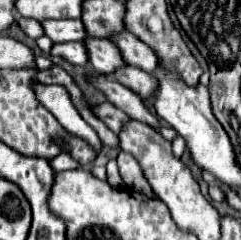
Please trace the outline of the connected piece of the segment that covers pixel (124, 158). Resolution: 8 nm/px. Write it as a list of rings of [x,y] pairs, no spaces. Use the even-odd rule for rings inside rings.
[[[121,151],[119,157],[117,157],[117,165],[119,165],[121,179],[123,179],[123,183],[125,183],[127,187],[131,187],[131,189],[135,189],[135,191],[141,191],[141,193],[145,193],[147,197],[153,197],[153,191],[151,191],[147,179],[143,177],[141,167],[139,167],[139,163],[133,159],[133,155]]]

